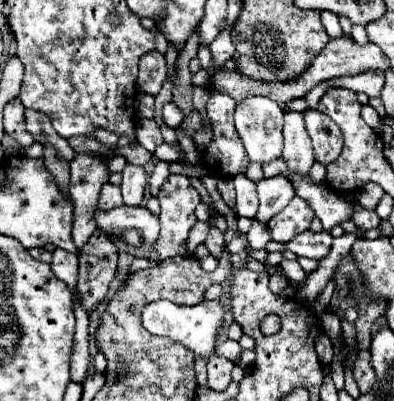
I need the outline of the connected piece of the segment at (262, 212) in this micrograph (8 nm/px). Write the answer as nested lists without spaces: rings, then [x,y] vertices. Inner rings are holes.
[[[278,176],[278,178],[262,180],[258,184],[258,196],[260,196],[260,208],[256,218],[260,222],[268,222],[272,216],[282,212],[282,208],[288,206],[288,202],[296,194],[294,194],[292,182],[286,176]]]

